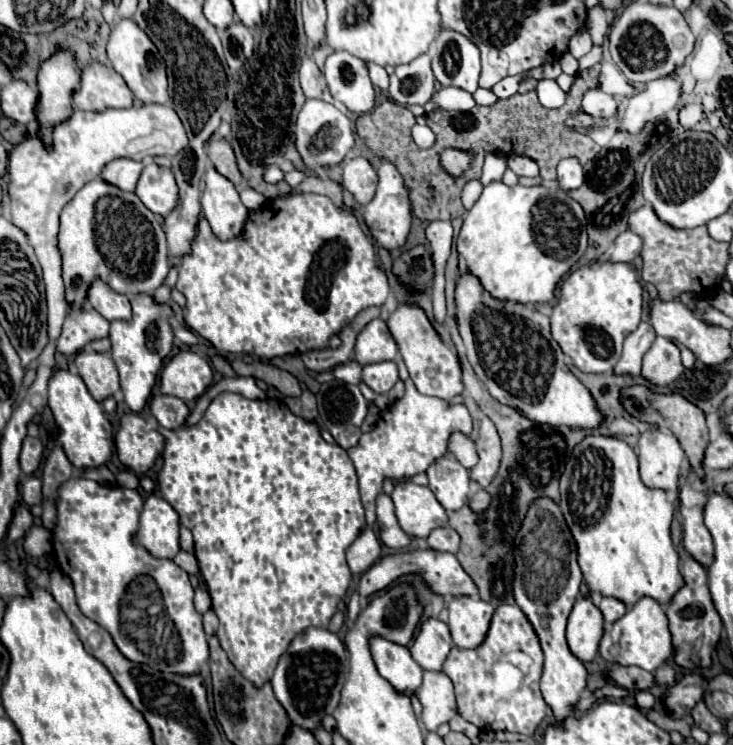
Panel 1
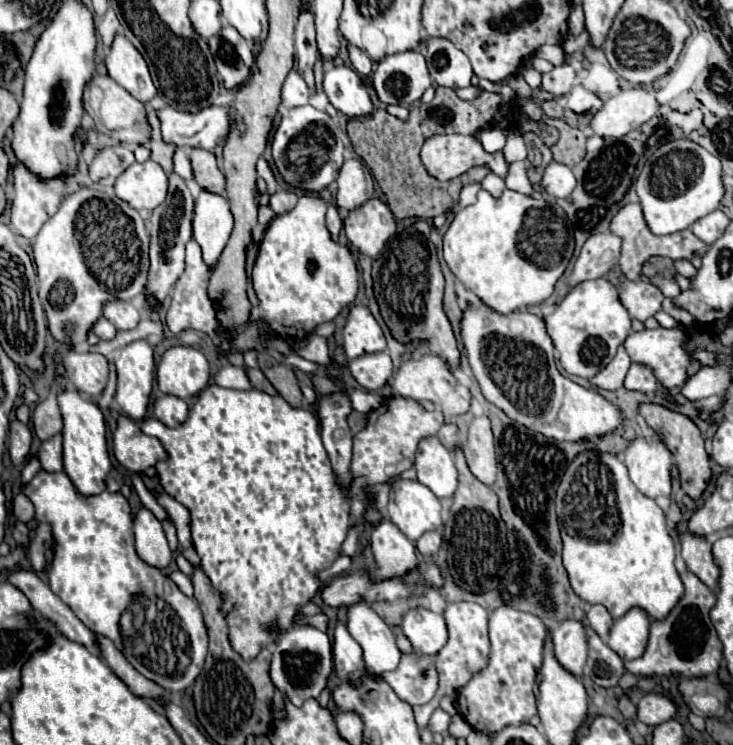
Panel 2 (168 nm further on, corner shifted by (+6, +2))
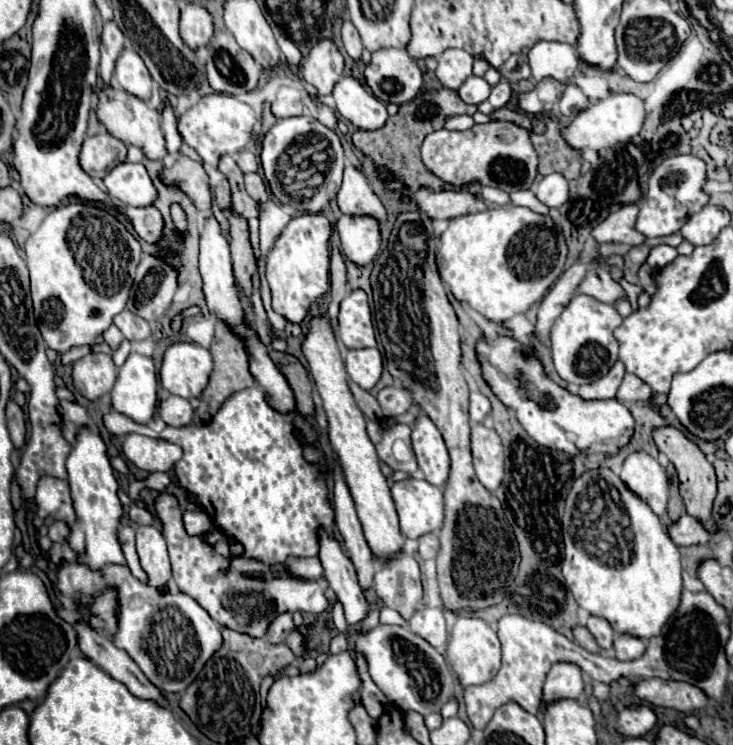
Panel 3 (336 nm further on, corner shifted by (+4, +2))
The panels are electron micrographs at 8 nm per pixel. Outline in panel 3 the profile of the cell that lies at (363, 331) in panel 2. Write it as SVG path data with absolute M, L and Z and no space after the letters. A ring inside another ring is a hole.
M353 289L339 309L339 341L349 349L375 347L375 331L371 321L371 309L363 289Z

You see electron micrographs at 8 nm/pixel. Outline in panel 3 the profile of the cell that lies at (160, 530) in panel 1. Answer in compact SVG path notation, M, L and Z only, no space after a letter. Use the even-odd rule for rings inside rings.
M137 527L137 555L143 571L147 573L147 585L159 589L159 593L167 593L171 581L171 563L167 543L157 527Z

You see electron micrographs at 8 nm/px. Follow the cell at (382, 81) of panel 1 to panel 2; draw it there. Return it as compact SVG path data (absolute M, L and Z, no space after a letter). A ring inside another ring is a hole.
M349 45L349 59L351 59L353 69L355 69L357 73L361 73L361 75L371 75L371 73L373 73L373 69L371 69L371 59L369 59L361 49Z

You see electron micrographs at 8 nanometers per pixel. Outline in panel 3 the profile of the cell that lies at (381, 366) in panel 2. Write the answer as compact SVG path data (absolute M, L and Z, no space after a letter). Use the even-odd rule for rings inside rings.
M377 347L373 349L347 349L345 353L347 375L363 389L371 389L383 371L383 359Z

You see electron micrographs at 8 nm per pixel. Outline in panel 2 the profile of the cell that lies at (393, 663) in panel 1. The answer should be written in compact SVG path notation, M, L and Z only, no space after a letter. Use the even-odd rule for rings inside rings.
M361 601L349 607L347 627L351 637L363 649L367 673L381 675L385 671L397 669L397 665L401 663L401 651L397 647L395 635L367 603Z

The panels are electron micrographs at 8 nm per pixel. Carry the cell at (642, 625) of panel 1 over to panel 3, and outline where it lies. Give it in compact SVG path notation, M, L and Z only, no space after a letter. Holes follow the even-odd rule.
M621 635L621 637L615 637L615 657L619 661L635 661L643 655L645 651L645 641L637 639L637 637L631 637L631 635Z

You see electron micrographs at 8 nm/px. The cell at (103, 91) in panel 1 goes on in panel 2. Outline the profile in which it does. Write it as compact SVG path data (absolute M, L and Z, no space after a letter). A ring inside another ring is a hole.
M95 75L83 91L83 107L87 115L93 119L95 127L111 137L113 141L123 143L143 143L149 139L149 125L145 121L145 107L141 101L137 101L129 91L125 91L121 85L117 85L109 75Z

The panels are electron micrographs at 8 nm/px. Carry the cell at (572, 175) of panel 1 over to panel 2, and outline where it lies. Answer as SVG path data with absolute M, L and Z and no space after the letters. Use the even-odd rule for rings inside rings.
M551 161L545 169L541 183L547 189L547 193L551 193L555 197L567 197L575 187L575 175L573 175L571 167Z

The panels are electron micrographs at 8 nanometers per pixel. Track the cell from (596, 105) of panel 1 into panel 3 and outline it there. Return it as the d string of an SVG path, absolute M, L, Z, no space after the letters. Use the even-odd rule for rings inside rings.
M567 83L565 91L559 99L559 113L561 115L573 115L585 107L587 107L587 97L583 95L583 91L577 85Z

